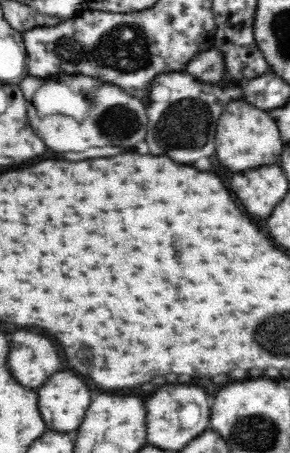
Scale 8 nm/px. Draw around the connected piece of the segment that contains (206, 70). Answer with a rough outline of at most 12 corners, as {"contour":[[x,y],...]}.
{"contour":[[211,46],[183,72],[201,82],[235,83],[225,73],[223,52]]}

